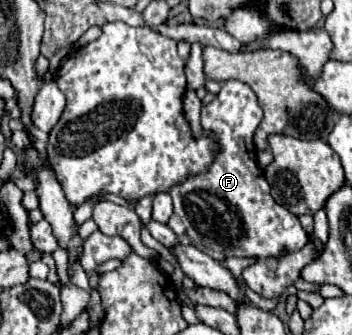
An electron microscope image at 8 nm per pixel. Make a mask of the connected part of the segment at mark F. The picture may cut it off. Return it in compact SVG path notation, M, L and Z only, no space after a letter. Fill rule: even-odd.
M240 81L222 83L222 89L216 95L216 99L202 107L202 127L214 131L214 135L222 143L222 151L216 155L216 161L210 165L206 173L186 179L184 183L170 189L170 195L174 199L174 213L168 221L168 227L176 233L180 243L188 243L216 261L224 261L228 257L254 257L254 259L280 257L286 251L300 251L308 243L308 235L302 229L298 217L292 215L288 209L280 207L272 199L270 185L256 163L254 133L260 121L262 121L262 109L258 105L254 91Z

